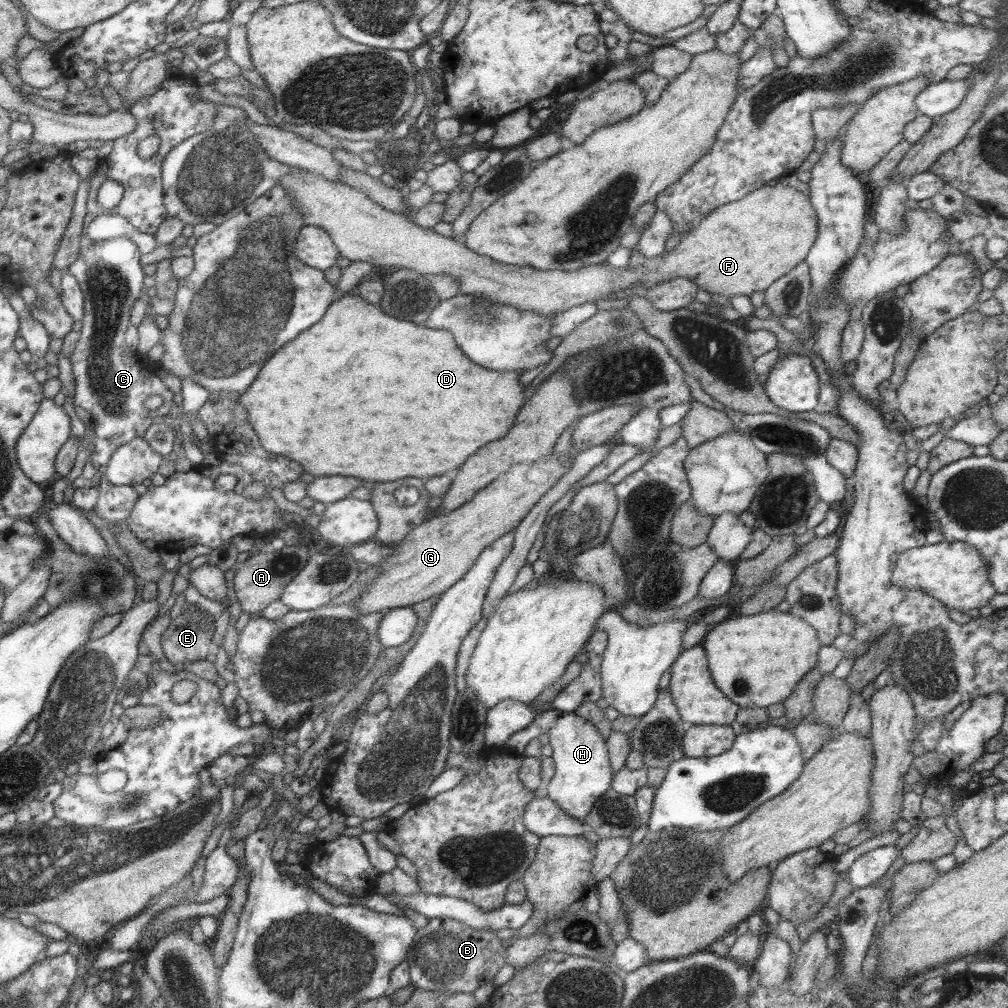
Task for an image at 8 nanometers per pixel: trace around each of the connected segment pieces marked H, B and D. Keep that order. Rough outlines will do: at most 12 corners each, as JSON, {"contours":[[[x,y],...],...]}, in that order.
{"contours":[[[574,712],[534,714],[504,746],[524,756],[547,736],[547,796],[585,822],[610,788],[606,740]],[[430,918],[407,950],[416,987],[472,994],[505,963],[495,931]],[[355,292],[238,403],[314,478],[443,474],[525,402]]]}

